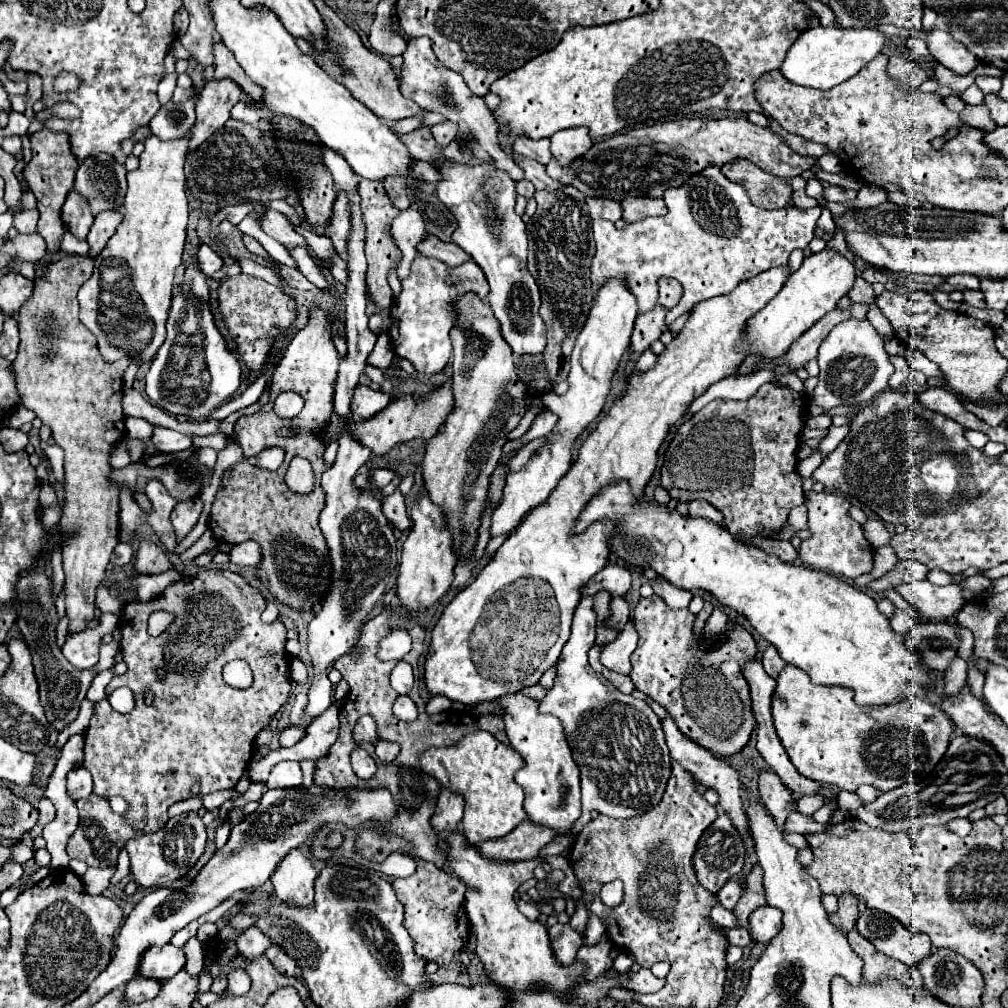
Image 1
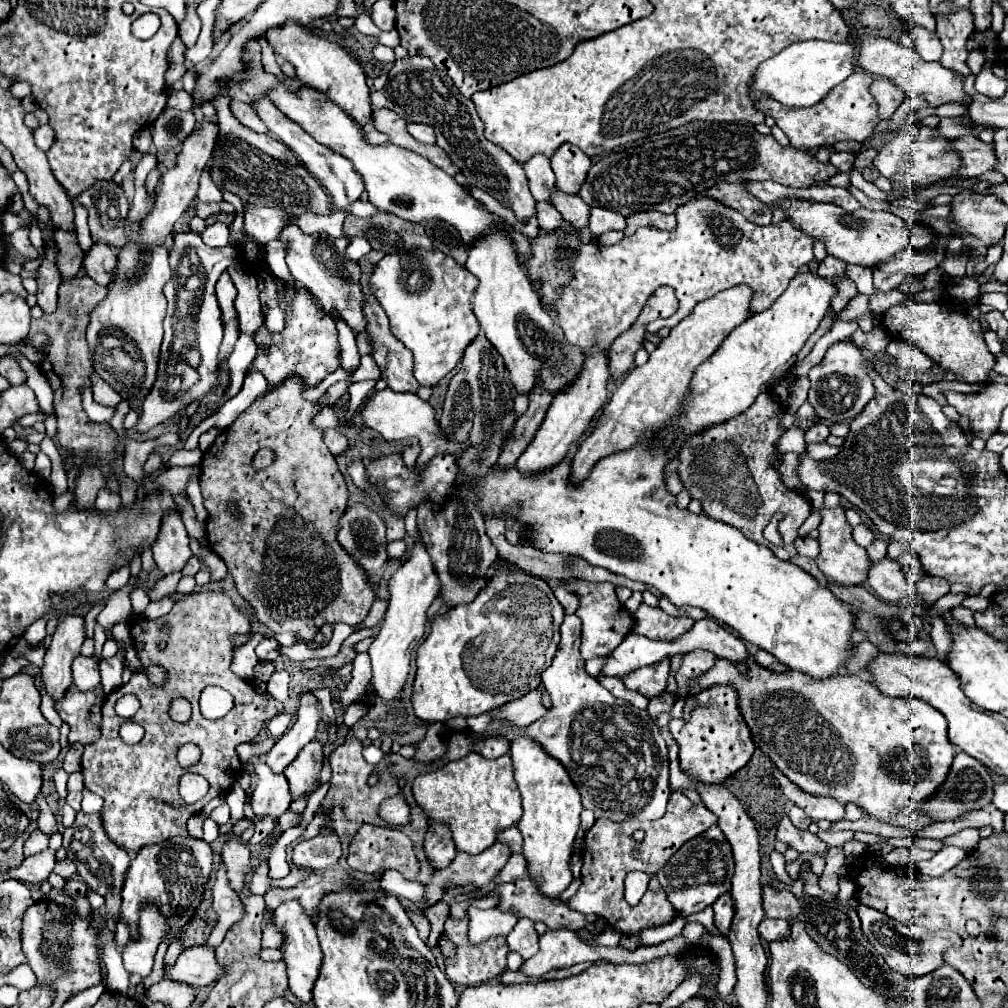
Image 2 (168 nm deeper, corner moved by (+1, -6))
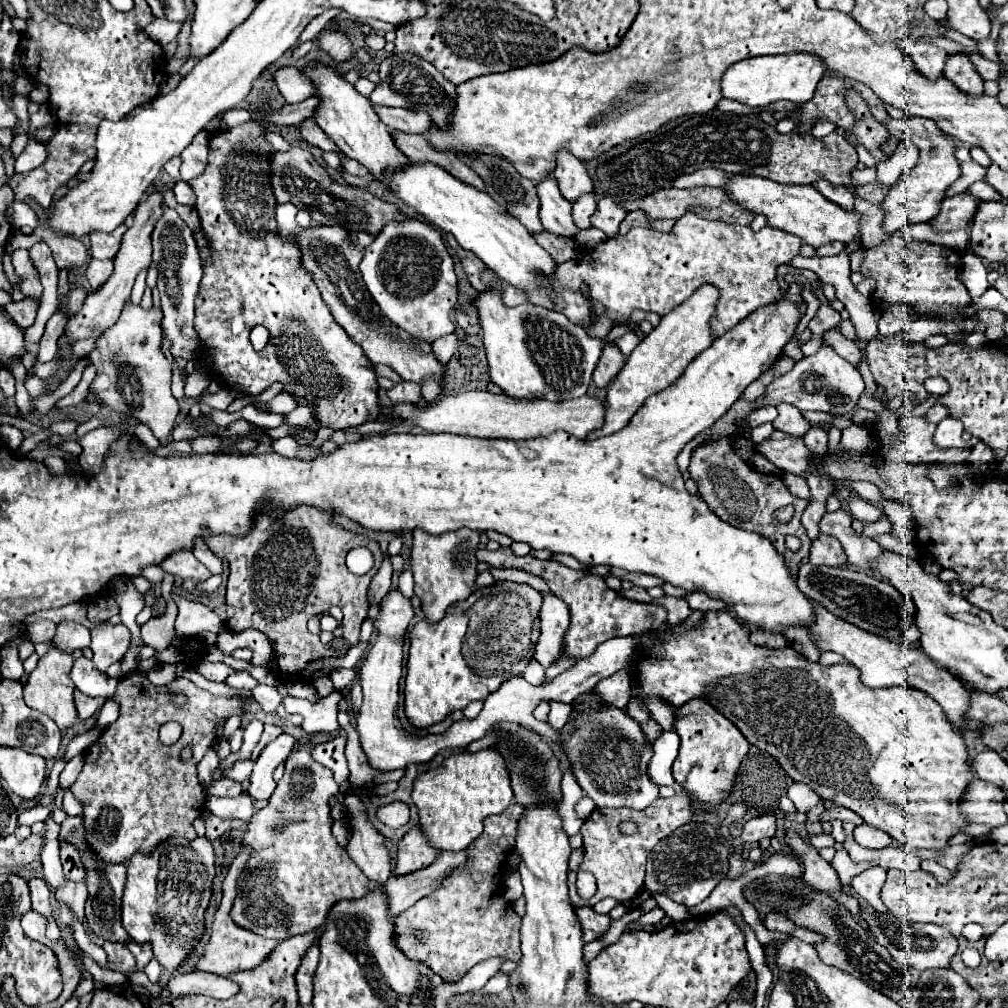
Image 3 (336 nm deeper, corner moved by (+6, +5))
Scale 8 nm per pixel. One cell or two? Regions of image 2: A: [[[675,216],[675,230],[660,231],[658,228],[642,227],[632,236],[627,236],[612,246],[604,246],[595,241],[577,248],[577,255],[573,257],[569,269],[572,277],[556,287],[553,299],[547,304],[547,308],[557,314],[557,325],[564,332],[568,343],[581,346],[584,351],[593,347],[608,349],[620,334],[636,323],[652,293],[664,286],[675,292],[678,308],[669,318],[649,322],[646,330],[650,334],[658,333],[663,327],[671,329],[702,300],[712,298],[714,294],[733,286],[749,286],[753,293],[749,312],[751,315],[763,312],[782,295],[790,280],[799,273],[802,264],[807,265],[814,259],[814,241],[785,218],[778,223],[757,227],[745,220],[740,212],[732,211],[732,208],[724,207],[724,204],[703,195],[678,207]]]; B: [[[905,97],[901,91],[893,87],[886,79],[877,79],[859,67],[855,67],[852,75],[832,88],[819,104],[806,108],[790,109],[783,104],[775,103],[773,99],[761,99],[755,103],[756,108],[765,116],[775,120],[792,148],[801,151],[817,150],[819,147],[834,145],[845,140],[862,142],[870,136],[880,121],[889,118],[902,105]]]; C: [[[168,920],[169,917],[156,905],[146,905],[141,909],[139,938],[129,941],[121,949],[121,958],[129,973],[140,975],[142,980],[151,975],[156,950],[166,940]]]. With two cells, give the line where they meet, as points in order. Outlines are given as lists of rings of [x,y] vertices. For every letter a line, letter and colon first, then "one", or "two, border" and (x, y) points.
A: one
B: two, border (874, 78), (869, 86), (869, 93), (876, 104), (876, 115), (881, 120)
C: one

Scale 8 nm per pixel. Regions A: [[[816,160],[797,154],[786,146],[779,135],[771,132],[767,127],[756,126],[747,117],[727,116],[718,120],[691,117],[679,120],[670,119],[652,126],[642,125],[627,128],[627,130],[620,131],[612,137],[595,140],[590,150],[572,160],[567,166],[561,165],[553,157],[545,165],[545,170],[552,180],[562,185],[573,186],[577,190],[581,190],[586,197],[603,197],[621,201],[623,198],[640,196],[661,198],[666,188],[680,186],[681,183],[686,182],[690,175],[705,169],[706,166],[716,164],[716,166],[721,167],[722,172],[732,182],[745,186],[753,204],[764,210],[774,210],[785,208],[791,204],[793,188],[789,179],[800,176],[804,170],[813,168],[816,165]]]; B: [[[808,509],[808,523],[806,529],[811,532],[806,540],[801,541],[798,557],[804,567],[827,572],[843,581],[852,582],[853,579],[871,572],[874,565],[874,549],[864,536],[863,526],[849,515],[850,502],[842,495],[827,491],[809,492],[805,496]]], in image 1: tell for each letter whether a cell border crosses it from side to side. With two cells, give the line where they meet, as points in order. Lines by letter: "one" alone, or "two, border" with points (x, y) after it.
A: two, border (721, 167), (734, 158), (745, 157), (766, 171), (788, 180)
B: one

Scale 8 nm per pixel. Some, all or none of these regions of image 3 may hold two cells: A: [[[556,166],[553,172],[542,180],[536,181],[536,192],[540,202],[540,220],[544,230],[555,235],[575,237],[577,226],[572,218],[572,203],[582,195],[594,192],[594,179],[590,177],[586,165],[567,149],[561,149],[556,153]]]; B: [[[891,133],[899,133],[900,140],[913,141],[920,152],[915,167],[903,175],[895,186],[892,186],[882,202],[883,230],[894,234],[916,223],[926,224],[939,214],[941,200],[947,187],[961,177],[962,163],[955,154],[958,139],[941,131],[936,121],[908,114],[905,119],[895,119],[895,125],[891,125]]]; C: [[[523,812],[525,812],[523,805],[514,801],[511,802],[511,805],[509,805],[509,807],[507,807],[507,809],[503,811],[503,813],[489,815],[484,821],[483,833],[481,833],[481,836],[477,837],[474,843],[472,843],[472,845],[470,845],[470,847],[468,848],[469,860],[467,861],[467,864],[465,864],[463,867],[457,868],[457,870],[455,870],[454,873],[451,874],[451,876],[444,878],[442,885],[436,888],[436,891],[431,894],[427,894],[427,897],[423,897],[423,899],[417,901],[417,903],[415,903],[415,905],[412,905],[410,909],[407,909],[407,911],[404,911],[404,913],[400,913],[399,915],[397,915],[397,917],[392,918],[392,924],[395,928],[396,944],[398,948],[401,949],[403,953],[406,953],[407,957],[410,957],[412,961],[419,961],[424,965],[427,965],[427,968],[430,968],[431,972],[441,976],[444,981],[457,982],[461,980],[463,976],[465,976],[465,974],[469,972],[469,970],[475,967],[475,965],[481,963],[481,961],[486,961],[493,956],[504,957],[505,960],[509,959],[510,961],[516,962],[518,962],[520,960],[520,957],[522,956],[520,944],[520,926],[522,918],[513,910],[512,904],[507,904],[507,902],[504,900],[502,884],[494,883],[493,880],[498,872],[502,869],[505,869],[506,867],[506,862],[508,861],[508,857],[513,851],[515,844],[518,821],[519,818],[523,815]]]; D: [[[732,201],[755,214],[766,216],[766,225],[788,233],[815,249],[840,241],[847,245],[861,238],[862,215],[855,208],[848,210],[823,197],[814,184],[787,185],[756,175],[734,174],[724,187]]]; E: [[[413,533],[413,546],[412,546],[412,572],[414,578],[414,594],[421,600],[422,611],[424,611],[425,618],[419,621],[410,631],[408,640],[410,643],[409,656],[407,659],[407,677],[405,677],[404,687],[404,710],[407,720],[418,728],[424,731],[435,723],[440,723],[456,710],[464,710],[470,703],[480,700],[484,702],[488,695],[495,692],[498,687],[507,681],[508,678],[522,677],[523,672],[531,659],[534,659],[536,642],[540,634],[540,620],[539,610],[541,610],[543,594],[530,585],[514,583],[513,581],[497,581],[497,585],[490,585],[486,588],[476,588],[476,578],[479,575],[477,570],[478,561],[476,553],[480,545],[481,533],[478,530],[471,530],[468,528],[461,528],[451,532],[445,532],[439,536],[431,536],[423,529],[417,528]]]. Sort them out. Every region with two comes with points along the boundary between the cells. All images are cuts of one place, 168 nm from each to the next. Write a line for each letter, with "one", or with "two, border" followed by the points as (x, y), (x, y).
A: two, border (553, 172), (552, 174), (555, 177), (559, 191), (571, 203)
B: one
C: one
D: one
E: two, border (475, 587), (467, 598), (453, 603), (439, 620), (432, 622), (425, 618)

